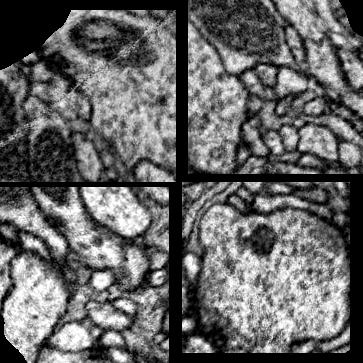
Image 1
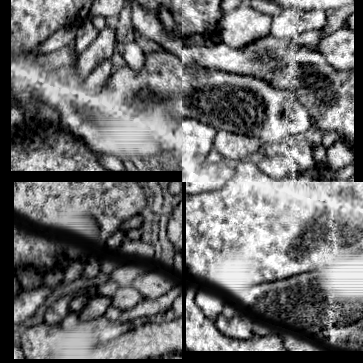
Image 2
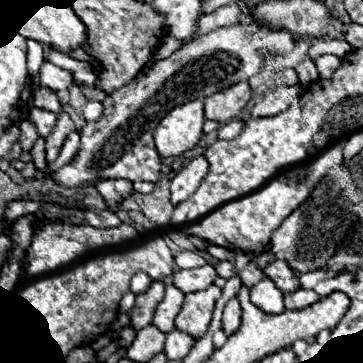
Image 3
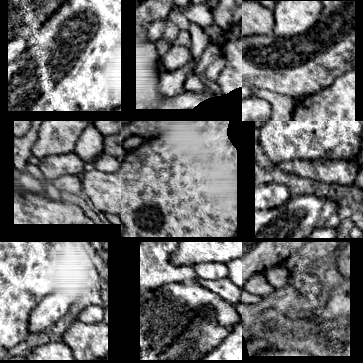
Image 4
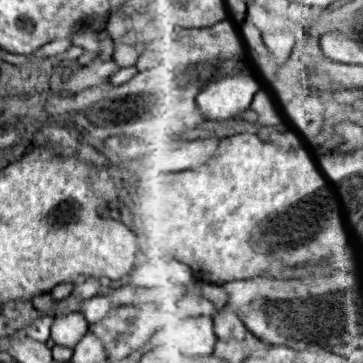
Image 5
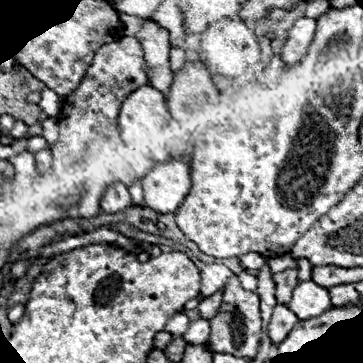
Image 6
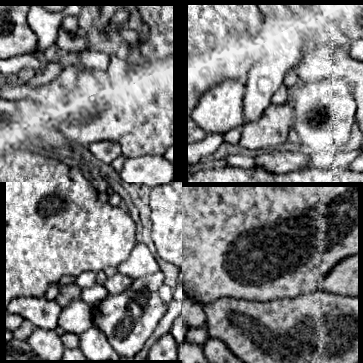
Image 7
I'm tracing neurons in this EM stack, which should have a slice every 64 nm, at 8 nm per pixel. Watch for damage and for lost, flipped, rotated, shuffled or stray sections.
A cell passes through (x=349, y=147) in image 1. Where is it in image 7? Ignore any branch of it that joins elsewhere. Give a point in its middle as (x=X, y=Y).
(x=97, y=349)

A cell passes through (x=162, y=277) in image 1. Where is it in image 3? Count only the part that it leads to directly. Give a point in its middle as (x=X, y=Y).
(x=113, y=191)

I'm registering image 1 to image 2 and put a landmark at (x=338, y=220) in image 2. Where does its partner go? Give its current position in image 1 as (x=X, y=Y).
(x=118, y=47)

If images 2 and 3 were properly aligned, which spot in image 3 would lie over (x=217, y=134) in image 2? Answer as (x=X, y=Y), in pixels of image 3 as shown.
(x=204, y=104)

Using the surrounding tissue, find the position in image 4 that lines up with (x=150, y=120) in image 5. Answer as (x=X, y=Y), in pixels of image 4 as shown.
(x=259, y=228)

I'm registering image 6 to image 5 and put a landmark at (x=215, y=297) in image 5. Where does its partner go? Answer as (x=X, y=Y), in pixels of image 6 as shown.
(x=297, y=258)

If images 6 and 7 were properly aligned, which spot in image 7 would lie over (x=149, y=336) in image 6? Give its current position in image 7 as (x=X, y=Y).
(x=62, y=267)

